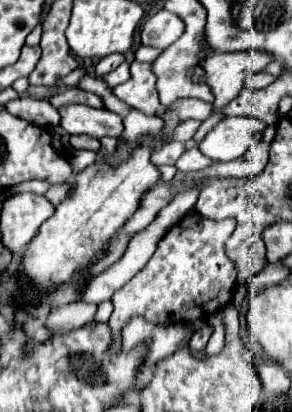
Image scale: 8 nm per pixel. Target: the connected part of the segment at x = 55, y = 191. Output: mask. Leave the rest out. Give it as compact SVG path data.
M68 181L66 185L54 185L54 187L50 187L50 191L46 193L46 197L50 199L50 203L54 203L54 205L60 205L70 193L72 193L72 189L74 189L76 185L74 185L74 181Z

